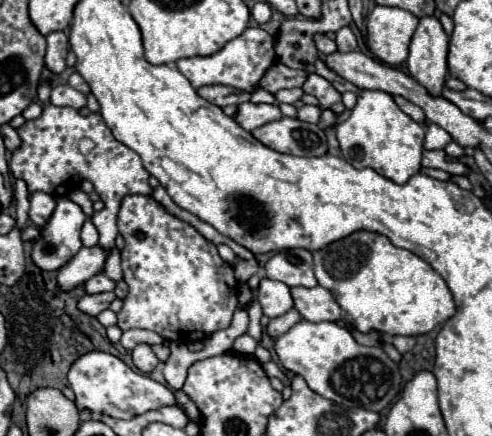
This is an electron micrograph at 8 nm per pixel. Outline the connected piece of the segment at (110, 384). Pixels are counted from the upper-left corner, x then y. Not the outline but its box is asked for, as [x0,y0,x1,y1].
[68,351,176,419]

